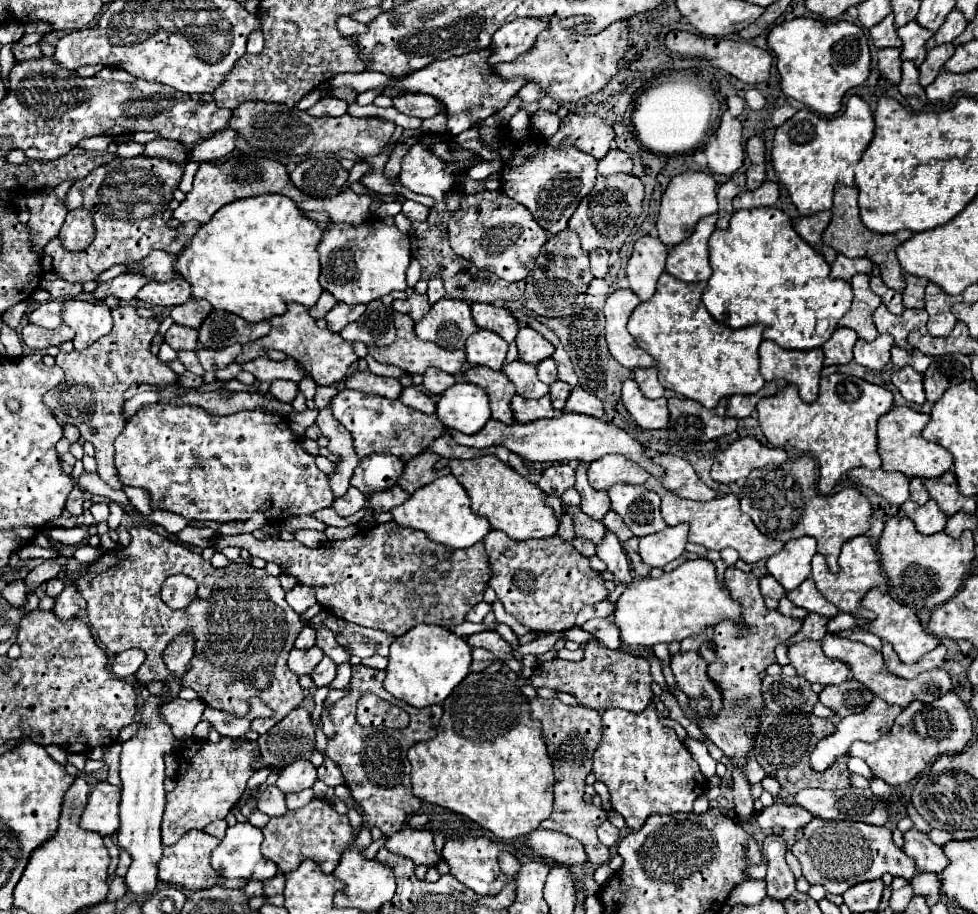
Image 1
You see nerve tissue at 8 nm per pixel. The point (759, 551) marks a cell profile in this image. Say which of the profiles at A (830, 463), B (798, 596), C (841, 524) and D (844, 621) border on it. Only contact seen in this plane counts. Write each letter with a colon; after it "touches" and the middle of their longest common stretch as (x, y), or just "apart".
A: apart
B: apart
C: touches (755, 524)
D: apart

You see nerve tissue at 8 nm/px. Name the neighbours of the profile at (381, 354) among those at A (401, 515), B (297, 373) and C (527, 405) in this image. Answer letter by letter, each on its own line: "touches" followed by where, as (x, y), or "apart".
A: apart
B: apart
C: apart

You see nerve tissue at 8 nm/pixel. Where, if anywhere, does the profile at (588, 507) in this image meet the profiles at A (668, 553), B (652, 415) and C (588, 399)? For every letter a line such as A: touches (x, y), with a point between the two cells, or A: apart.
A: apart
B: apart
C: apart

